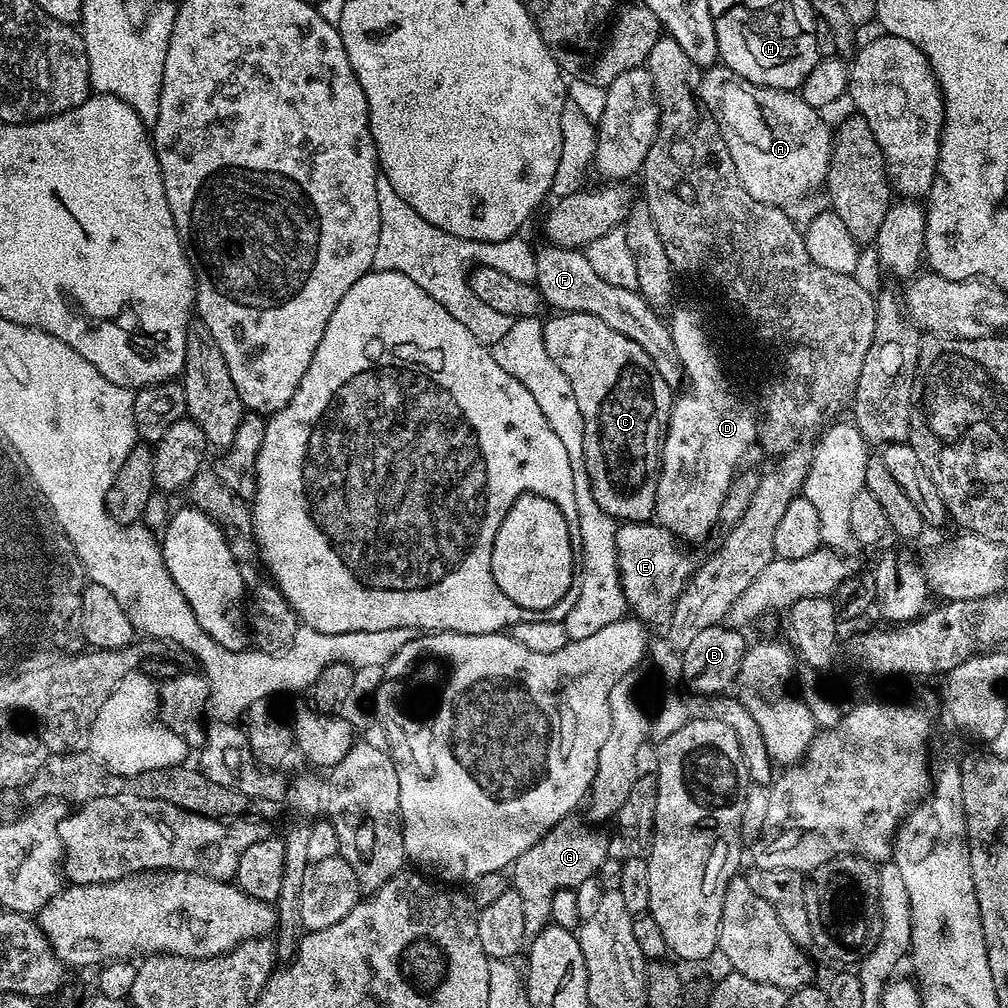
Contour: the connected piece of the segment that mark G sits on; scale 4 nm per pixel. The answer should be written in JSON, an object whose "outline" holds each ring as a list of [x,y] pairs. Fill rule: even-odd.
{"outline":[[[573,814],[562,818],[543,836],[526,854],[518,854],[518,858],[510,865],[511,891],[522,898],[522,907],[526,913],[526,934],[529,938],[552,923],[550,902],[554,902],[554,894],[558,890],[576,889],[586,879],[595,877],[600,867],[610,856],[608,836],[599,832],[587,819]]]}

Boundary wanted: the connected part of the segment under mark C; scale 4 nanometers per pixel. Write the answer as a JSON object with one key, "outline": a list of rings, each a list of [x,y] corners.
{"outline":[[[560,312],[552,314],[544,320],[544,337],[546,338],[546,354],[554,358],[558,370],[570,378],[570,386],[574,386],[574,398],[578,398],[578,410],[582,410],[582,422],[584,423],[584,457],[586,458],[586,470],[590,474],[590,486],[594,490],[594,498],[606,514],[610,514],[618,522],[648,522],[653,519],[656,510],[656,491],[658,490],[658,478],[660,477],[660,455],[664,449],[664,432],[668,429],[668,419],[672,413],[672,401],[674,389],[666,384],[665,379],[658,374],[657,367],[650,360],[642,347],[624,334],[620,334],[613,327],[604,323],[602,318],[590,313]]]}

